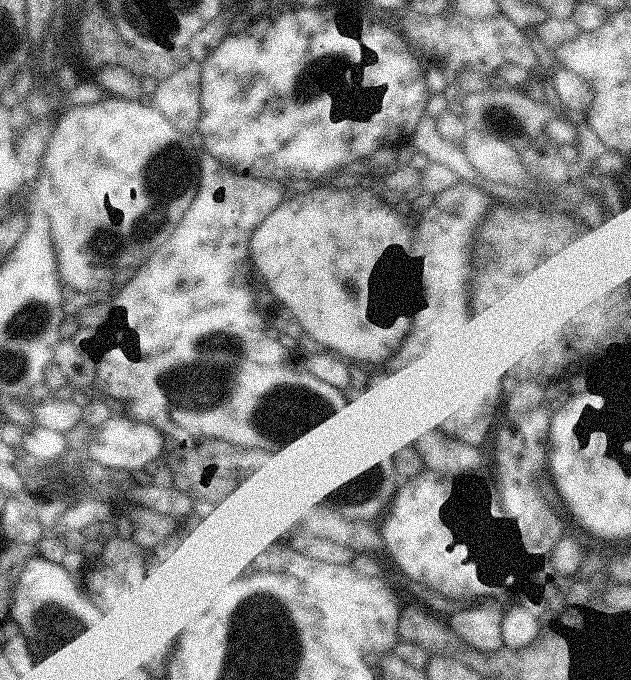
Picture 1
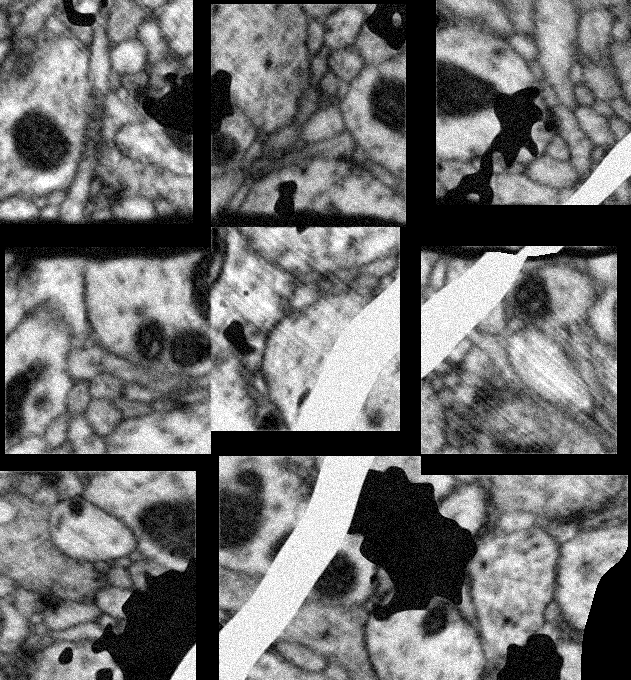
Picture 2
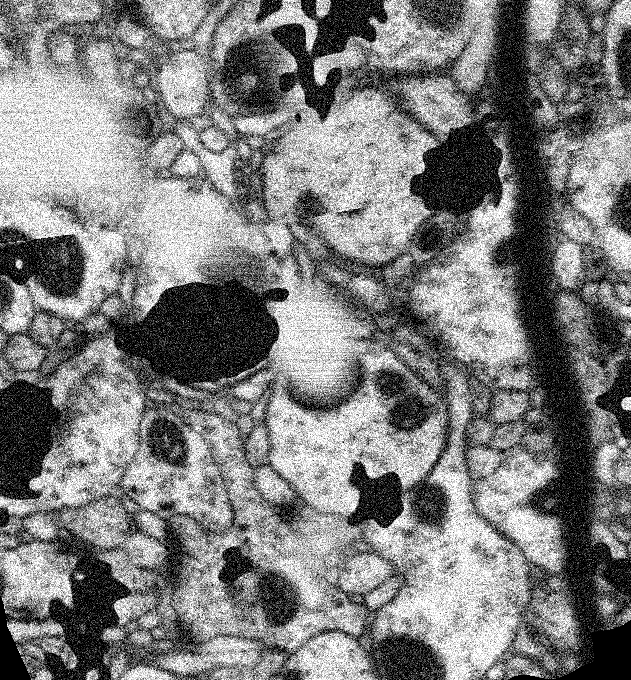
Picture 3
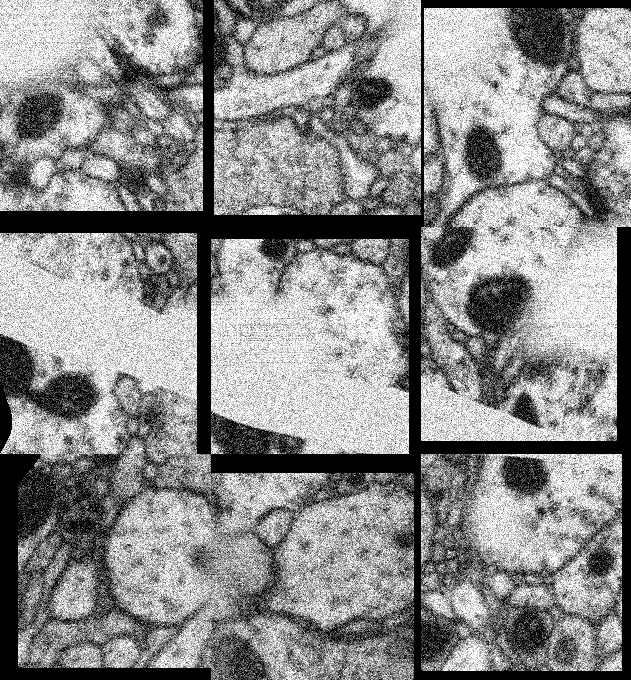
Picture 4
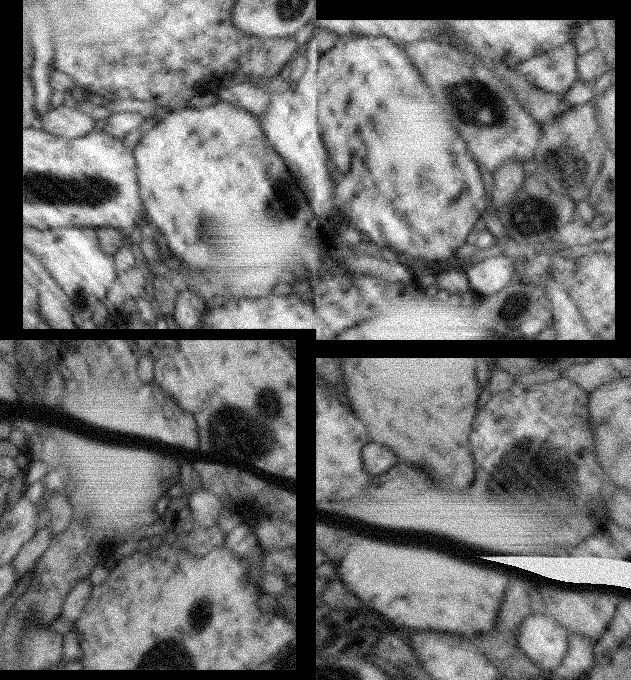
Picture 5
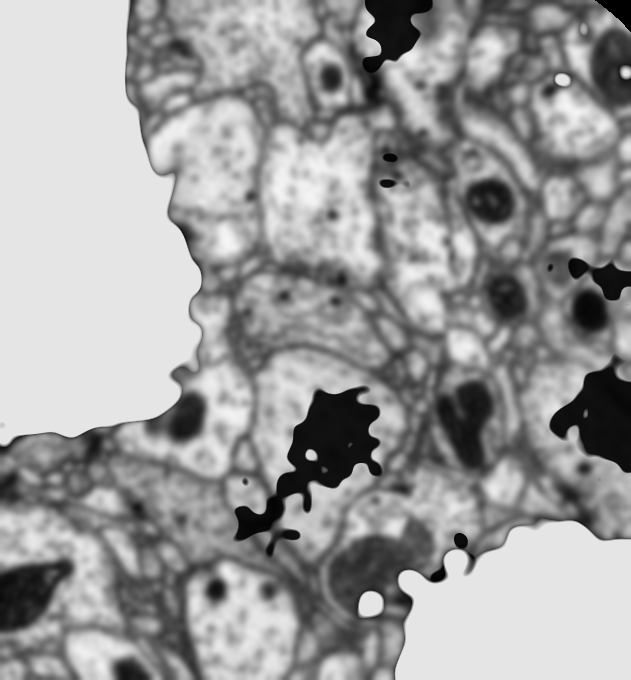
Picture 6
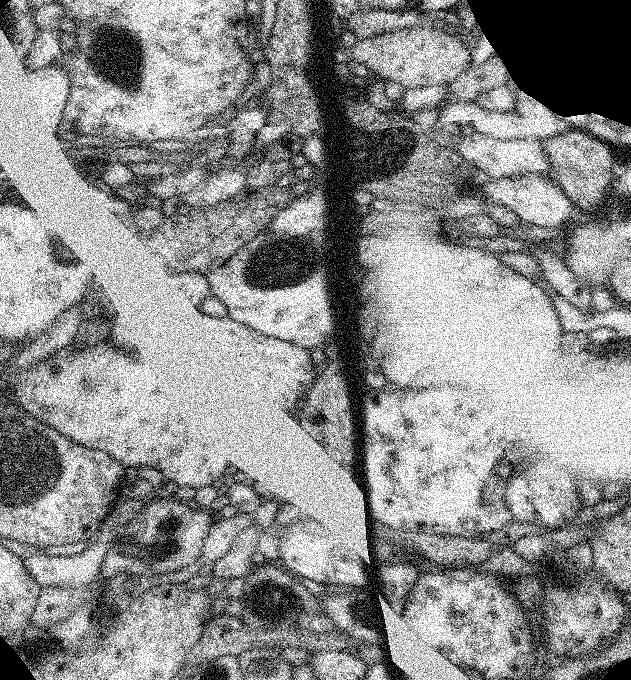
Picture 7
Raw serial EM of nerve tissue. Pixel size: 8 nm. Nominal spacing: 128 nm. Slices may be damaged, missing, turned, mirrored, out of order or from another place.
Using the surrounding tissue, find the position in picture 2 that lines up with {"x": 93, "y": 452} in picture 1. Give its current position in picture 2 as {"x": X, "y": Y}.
{"x": 54, "y": 531}

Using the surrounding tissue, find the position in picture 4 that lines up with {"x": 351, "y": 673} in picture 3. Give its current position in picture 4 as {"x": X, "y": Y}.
{"x": 600, "y": 52}

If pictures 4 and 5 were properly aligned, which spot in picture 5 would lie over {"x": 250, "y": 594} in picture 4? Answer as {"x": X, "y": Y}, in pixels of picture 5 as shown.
{"x": 451, "y": 472}

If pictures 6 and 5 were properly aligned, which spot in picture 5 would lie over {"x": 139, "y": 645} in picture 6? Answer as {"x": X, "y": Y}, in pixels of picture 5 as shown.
{"x": 288, "y": 636}

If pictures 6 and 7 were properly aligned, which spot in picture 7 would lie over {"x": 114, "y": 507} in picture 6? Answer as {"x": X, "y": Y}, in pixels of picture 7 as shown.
{"x": 227, "y": 179}

